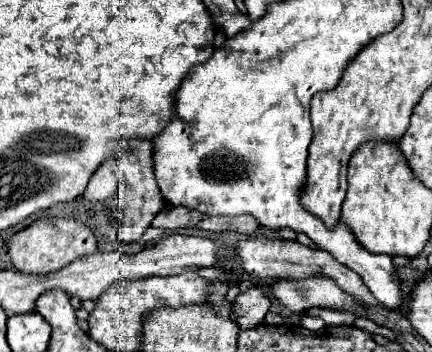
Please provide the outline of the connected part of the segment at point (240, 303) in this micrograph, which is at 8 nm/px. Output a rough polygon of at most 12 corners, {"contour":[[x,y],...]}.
{"contour":[[252,287],[236,297],[232,321],[252,329],[264,321],[268,295]]}

